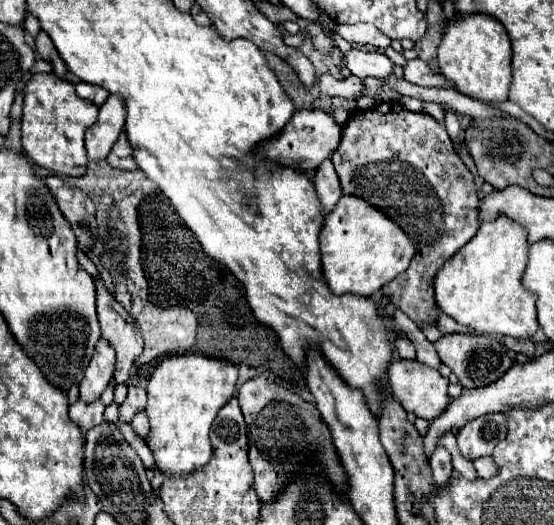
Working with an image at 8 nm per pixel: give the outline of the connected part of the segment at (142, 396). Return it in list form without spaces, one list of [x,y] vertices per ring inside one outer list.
[[[129,384],[129,394],[127,400],[119,406],[119,420],[121,422],[131,422],[133,414],[141,408],[145,408],[147,402],[147,390],[137,386],[137,384]]]

